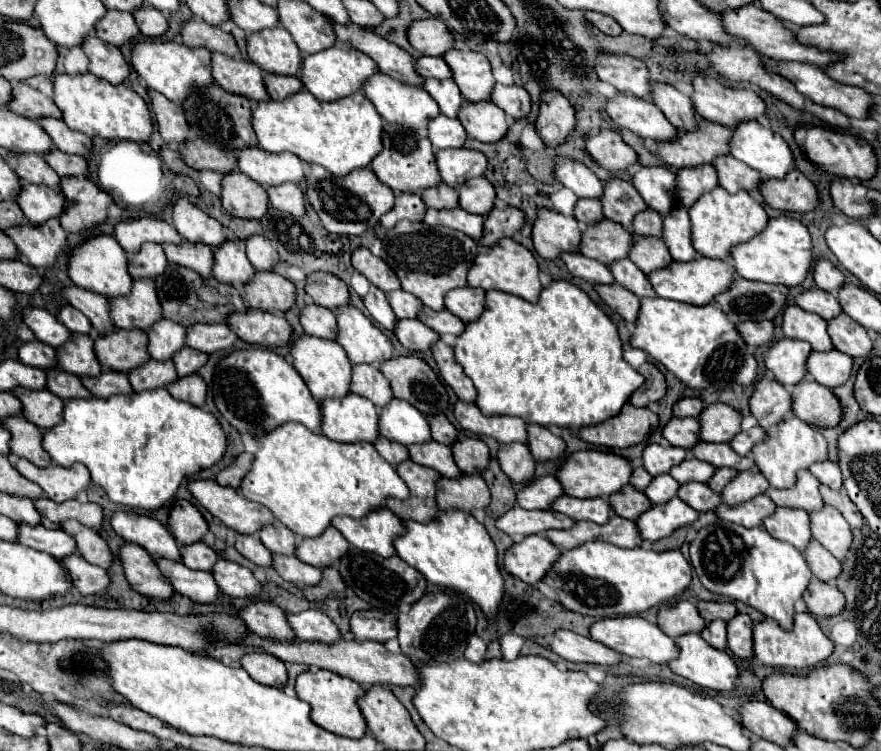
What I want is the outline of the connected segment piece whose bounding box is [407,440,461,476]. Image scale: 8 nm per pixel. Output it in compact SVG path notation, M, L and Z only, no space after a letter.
M431 440L429 444L411 444L407 450L413 462L429 466L441 476L461 476L461 470L451 456L451 448L445 444L437 444L435 440Z

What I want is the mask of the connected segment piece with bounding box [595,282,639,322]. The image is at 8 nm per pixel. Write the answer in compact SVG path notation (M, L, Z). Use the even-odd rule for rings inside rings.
M595 284L597 294L603 298L603 302L615 310L623 320L635 322L639 314L639 298L623 288L621 284Z

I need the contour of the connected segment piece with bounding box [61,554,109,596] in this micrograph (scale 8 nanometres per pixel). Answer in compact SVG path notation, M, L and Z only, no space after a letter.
M79 554L75 556L65 556L65 560L61 560L65 564L65 570L69 572L75 588L81 594L97 594L103 588L109 586L109 576L103 568L89 564L85 558L81 558Z

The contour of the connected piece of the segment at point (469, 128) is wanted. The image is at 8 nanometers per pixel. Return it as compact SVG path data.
M465 100L465 104L461 104L461 116L457 116L457 120L463 124L467 136L473 136L487 144L499 142L507 134L507 116L491 102L469 104Z

